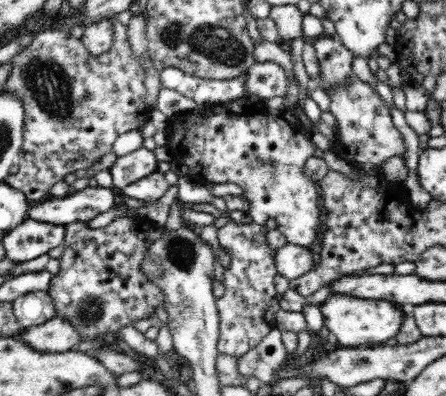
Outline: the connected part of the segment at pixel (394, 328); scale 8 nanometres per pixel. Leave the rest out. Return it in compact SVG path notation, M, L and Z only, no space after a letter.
M360 299L350 300L345 305L339 305L322 310L324 323L331 336L336 336L340 347L381 346L400 332L404 322L403 306L388 300Z

